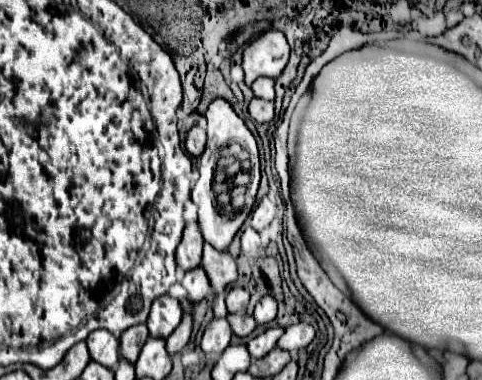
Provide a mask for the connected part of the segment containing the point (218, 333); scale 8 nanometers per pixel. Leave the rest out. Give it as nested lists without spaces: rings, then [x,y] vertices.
[[[213,319],[203,331],[201,349],[205,353],[221,355],[227,349],[229,341],[231,341],[231,327],[229,327],[227,319]]]

